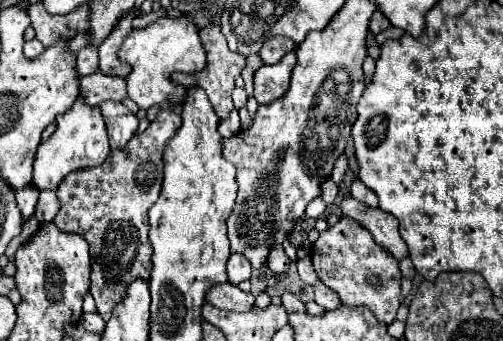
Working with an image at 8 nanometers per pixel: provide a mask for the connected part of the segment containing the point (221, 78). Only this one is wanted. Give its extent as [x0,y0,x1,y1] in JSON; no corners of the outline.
[171,25,245,121]

